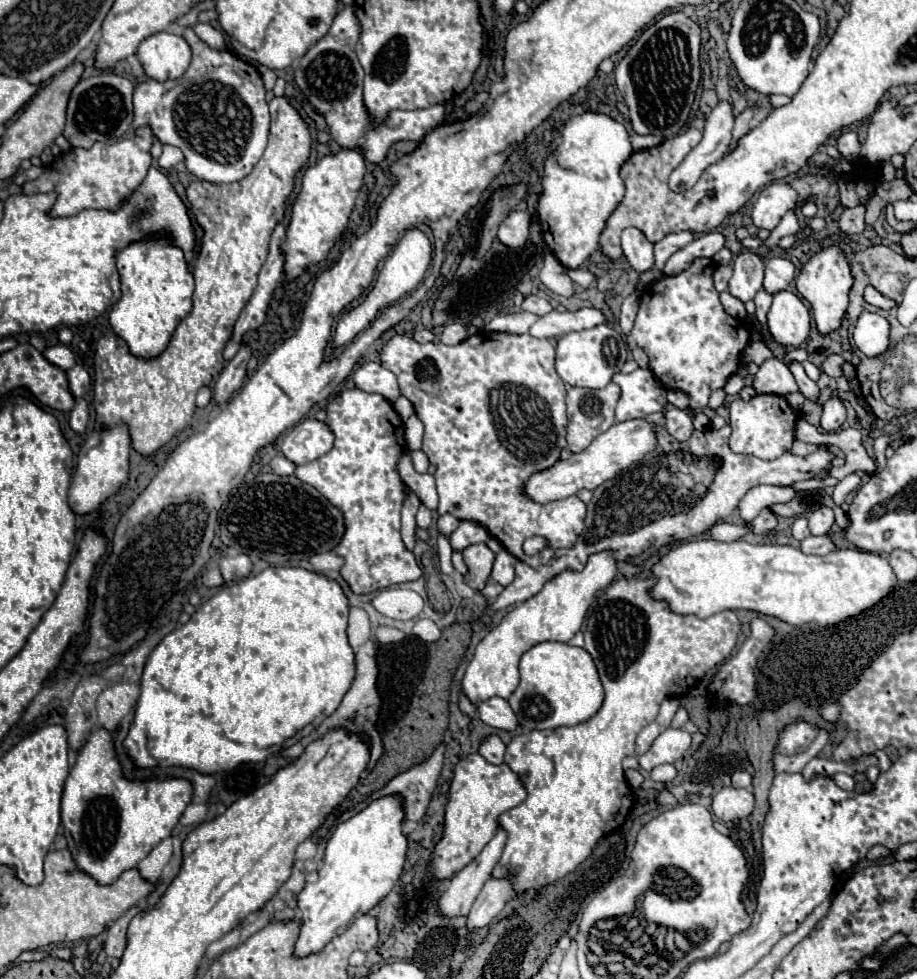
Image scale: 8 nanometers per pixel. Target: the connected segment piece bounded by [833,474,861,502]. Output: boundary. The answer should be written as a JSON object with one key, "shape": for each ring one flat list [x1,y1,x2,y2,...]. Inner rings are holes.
{"shape":[[849,474,847,478,843,478,843,480,835,486,833,500,835,500,835,502,845,502,845,496,847,496,849,492,853,492,853,490,859,486,859,482,861,482,859,474]]}

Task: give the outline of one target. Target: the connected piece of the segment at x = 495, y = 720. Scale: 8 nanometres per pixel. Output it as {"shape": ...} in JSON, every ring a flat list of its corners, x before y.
{"shape":[[493,696,493,698,485,700,485,702,479,702,477,712,479,712,479,718,487,726,509,730,509,732,517,728,517,718,515,718,513,710,509,708,507,700,503,700,499,696]]}

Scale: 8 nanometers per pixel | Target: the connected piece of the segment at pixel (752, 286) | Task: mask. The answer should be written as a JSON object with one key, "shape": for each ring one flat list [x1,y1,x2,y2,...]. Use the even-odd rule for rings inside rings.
{"shape":[[741,252,733,260,733,276,729,280,729,292,741,302,753,300,763,286,765,258,755,252]]}

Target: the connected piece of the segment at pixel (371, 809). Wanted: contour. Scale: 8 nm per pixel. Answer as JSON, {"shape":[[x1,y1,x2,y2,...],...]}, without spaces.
{"shape":[[385,796,371,802,363,812,351,820,339,824,327,842,323,866,319,868,319,880,305,884,297,896,301,910,301,930,295,942,293,956,305,958,313,952,321,952,333,936,345,932,357,920,375,908,397,882,407,852,407,838,401,834,403,804,397,796]]}

